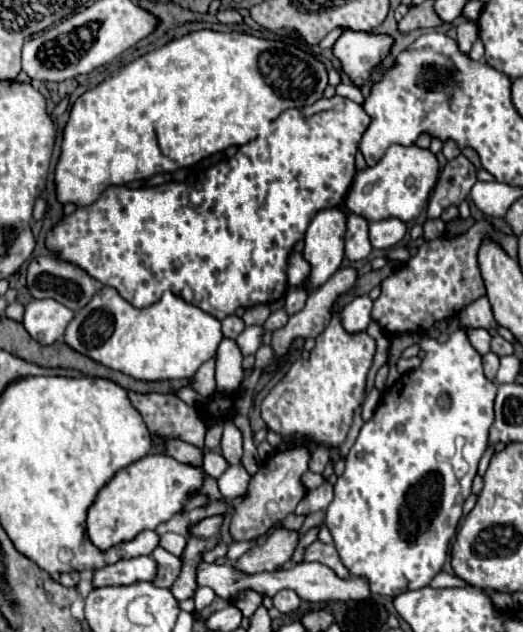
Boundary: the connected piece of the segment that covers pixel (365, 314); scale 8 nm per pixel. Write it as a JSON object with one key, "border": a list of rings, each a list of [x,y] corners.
{"border":[[[356,296],[342,310],[342,326],[348,332],[366,330],[368,322],[370,322],[370,312],[372,312],[372,300],[370,300],[370,296]]]}

